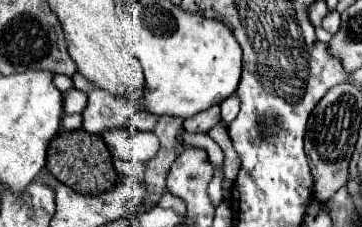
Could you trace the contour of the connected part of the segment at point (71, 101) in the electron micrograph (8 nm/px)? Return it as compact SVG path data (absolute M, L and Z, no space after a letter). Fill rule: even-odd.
M70 90L64 94L64 112L66 114L82 114L86 108L88 96L80 90Z

